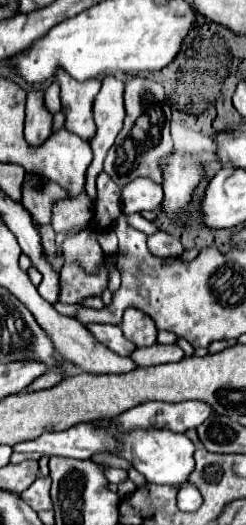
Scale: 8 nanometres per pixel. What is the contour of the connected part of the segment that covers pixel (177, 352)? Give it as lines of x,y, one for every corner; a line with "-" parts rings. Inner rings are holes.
151,345
151,347
143,347
137,349
131,359
139,365
139,367
149,367
149,365
161,365
161,363
169,363
169,361
179,361
183,357
183,349
179,345

